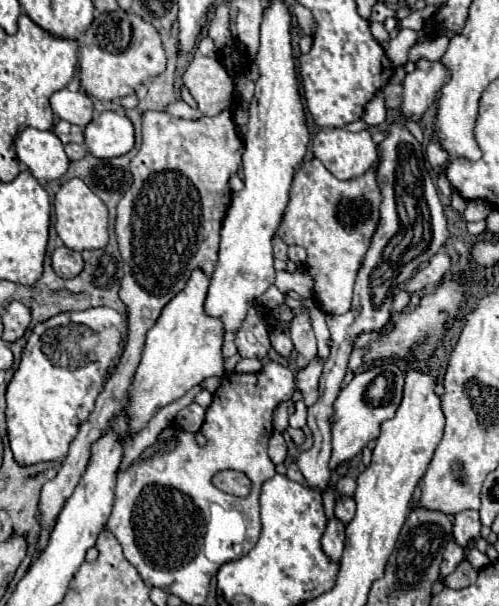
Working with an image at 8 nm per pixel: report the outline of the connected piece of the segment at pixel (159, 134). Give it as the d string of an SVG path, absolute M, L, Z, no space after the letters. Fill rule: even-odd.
M233 108L223 110L221 114L209 118L201 116L197 120L185 120L185 118L173 118L165 112L145 112L143 114L143 140L137 156L131 160L131 174L133 174L133 184L117 204L117 220L115 220L115 234L119 242L119 252L123 256L123 280L121 280L121 290L119 296L123 304L127 306L127 342L123 356L119 364L115 366L113 374L107 378L103 384L95 408L91 416L81 424L79 434L69 446L69 454L63 460L63 466L59 468L57 476L47 482L41 490L41 538L37 544L37 552L45 548L49 540L51 526L55 524L55 518L59 510L63 508L65 500L71 496L75 490L79 478L85 472L87 460L89 460L89 446L101 436L101 432L107 428L109 418L123 408L123 398L129 392L129 384L133 382L135 370L141 360L141 352L145 348L145 336L147 330L155 324L157 316L161 314L163 306L183 290L185 282L189 280L189 274L193 268L201 268L203 272L211 274L217 262L217 250L219 250L219 230L221 230L221 220L229 208L231 202L231 186L229 178L239 172L241 168L241 156L243 156L243 140L237 132L237 126L233 122Z

